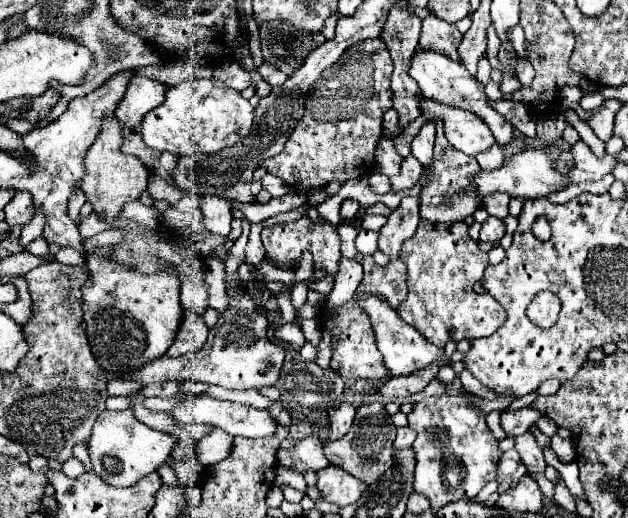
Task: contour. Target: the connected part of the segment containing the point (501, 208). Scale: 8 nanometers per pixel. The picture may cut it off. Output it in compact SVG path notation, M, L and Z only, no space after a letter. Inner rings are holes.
M503 192L487 196L485 198L485 210L495 218L507 218L509 216L509 200L511 200L511 196L503 194Z

